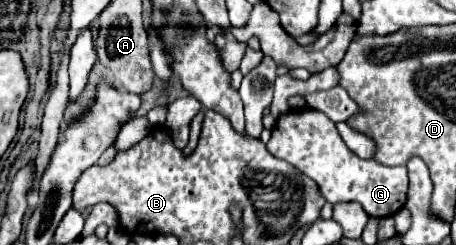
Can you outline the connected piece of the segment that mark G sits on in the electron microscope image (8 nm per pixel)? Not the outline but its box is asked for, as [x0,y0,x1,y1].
[266,108,406,218]

